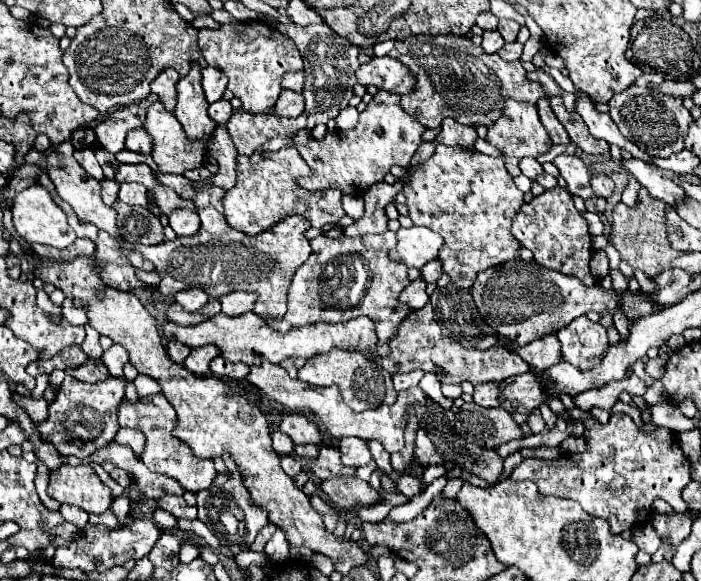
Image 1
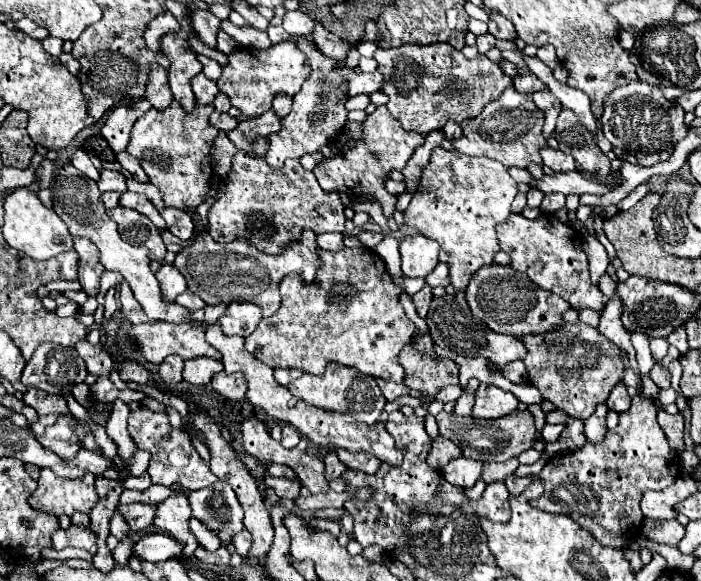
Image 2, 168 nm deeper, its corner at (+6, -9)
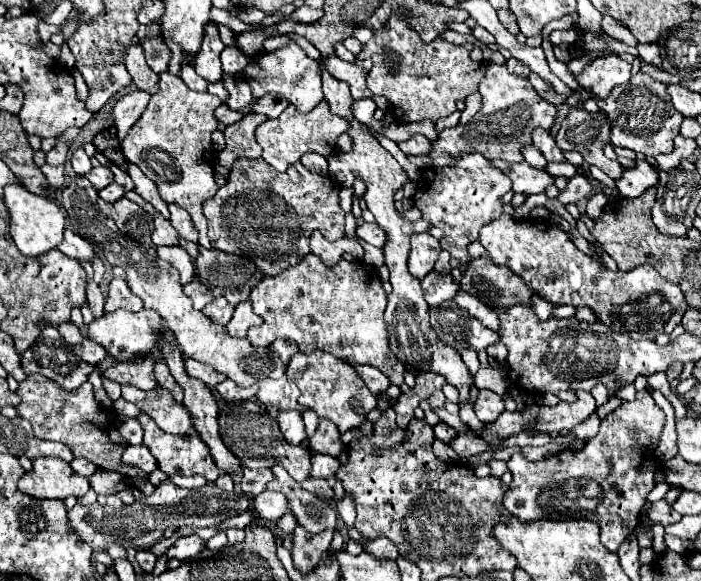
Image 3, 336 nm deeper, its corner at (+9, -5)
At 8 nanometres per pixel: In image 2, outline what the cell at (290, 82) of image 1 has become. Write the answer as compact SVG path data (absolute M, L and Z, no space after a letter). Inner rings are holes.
M278 93L278 95L274 97L274 101L272 101L272 109L276 111L278 117L284 117L284 115L288 115L290 109L292 109L292 99L290 99L288 95L284 95L284 93Z

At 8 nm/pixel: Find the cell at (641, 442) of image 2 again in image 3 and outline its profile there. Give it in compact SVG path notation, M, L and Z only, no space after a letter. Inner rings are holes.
M639 391L635 401L631 403L621 403L615 411L611 411L603 421L601 421L601 429L599 433L589 439L583 447L583 451L561 451L549 459L543 461L529 461L525 455L515 453L507 465L509 471L513 475L513 481L505 493L503 505L505 509L517 517L523 523L529 521L537 521L537 519L559 519L559 509L573 509L583 513L587 519L595 521L601 527L601 543L609 549L609 551L617 551L619 545L635 531L637 527L637 513L643 509L649 491L655 487L655 469L657 469L657 459L651 455L651 451L647 447L641 447L637 443L637 439L633 437L635 431L645 431L653 441L659 441L661 429L665 425L665 413L657 407L657 403L653 401L651 393ZM595 501L595 507L589 509L589 503Z

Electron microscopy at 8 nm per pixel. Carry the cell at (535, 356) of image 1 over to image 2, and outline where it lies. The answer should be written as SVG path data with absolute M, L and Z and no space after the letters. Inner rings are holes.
M444 295L444 297L436 297L430 303L430 311L426 315L426 323L430 327L430 335L432 341L436 345L440 345L442 349L454 351L462 357L486 357L492 363L496 363L498 367L504 367L512 361L522 361L524 359L524 343L522 339L516 339L512 335L500 335L494 333L492 329L488 329L484 323L480 323L480 319L472 317L470 307L464 299L464 295Z

